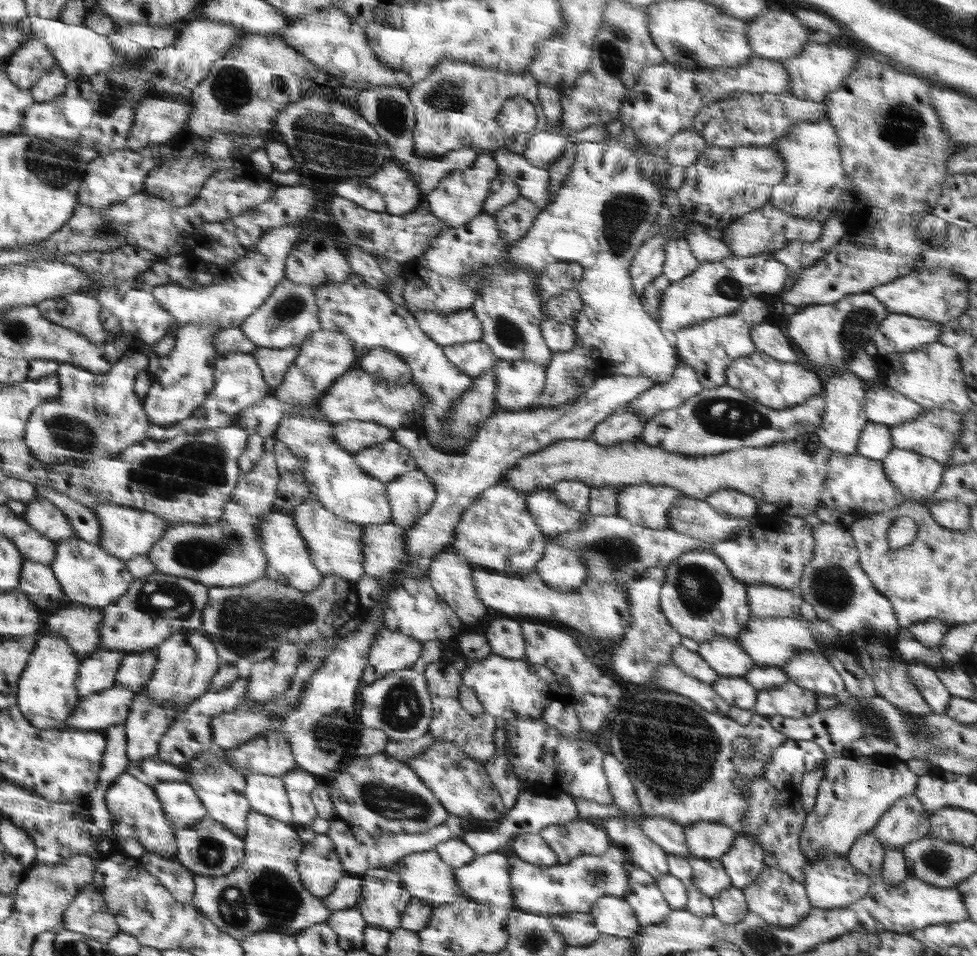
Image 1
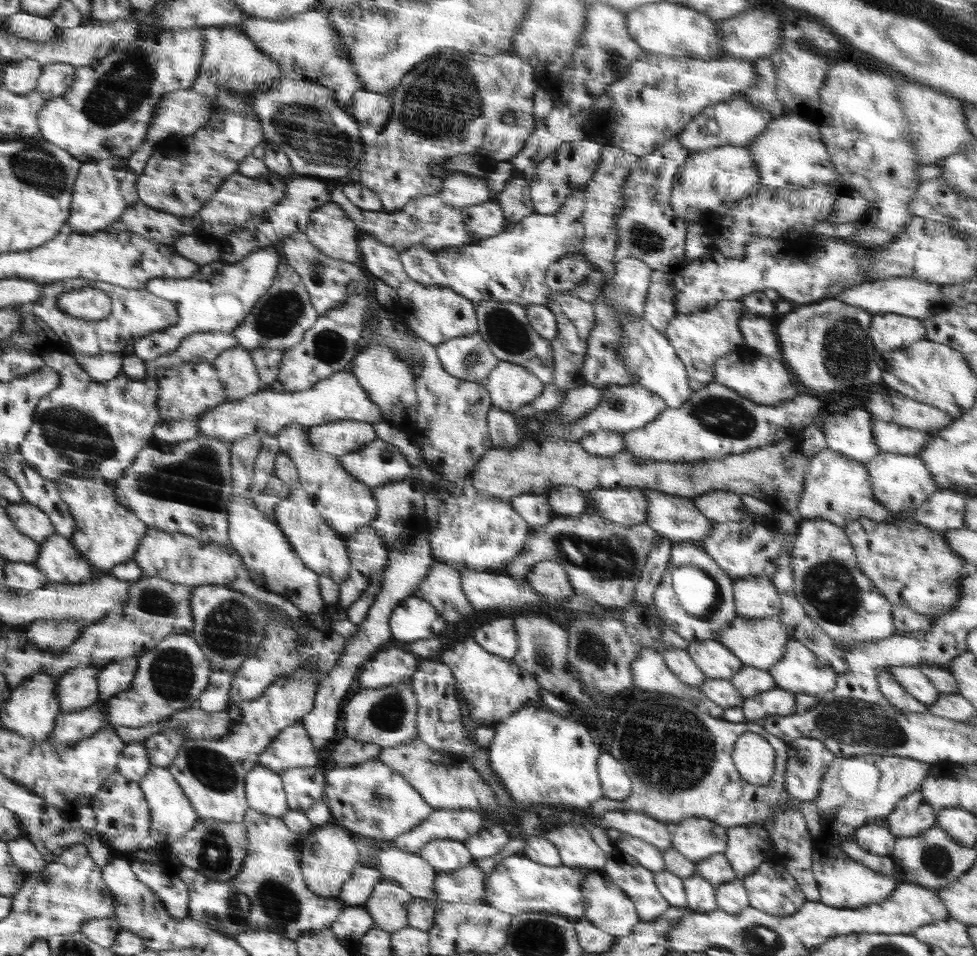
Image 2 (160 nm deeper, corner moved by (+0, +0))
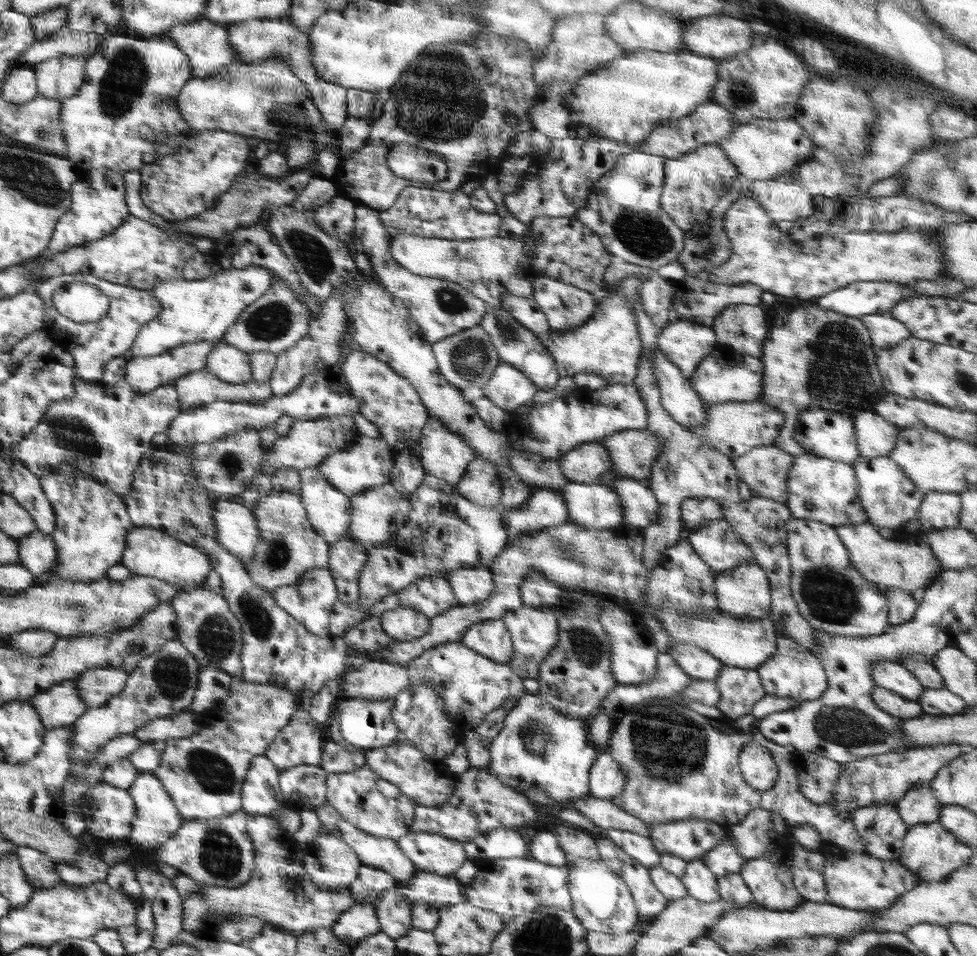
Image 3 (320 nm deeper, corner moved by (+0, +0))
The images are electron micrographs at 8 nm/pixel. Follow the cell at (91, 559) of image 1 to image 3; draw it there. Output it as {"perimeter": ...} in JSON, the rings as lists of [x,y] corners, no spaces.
{"perimeter":[[[36,531],[19,542],[20,565],[33,572],[36,577],[51,573],[55,569],[59,554],[55,538]]]}

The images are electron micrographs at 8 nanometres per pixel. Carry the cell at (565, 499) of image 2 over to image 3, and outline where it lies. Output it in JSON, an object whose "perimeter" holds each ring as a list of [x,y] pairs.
{"perimeter":[[[533,488],[528,502],[519,509],[510,509],[503,514],[503,522],[508,533],[508,545],[516,541],[518,535],[544,531],[552,526],[564,525],[568,511],[564,497],[559,490]]]}

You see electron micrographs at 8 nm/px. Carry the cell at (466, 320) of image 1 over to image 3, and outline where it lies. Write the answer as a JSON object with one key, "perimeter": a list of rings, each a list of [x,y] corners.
{"perimeter":[[[357,203],[355,208],[355,236],[360,238],[362,246],[366,248],[365,254],[372,264],[373,276],[377,282],[381,283],[384,290],[403,300],[410,316],[418,323],[424,333],[425,339],[429,343],[435,343],[464,329],[480,325],[483,316],[496,306],[474,296],[457,282],[420,276],[398,264],[389,255],[388,247],[391,236],[381,223],[378,213],[379,211],[372,207]]]}

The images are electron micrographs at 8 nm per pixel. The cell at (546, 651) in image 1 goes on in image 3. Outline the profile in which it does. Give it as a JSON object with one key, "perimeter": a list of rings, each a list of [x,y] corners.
{"perimeter":[[[522,605],[508,611],[501,619],[511,636],[514,652],[507,665],[516,672],[520,679],[537,680],[540,672],[540,663],[544,657],[554,648],[559,639],[559,614],[552,614],[550,610],[538,610],[538,607]]]}

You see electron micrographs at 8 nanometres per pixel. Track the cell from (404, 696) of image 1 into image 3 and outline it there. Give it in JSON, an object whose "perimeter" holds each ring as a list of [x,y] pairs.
{"perimeter":[[[345,698],[333,708],[331,716],[330,739],[344,750],[369,751],[370,749],[387,747],[397,741],[398,729],[390,718],[395,698],[386,700],[366,700],[362,698]]]}

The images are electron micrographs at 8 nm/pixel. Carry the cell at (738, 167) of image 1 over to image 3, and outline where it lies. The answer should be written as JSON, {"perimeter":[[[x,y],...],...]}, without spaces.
{"perimeter":[[[717,143],[705,144],[680,158],[666,159],[664,172],[661,208],[684,231],[697,225],[702,217],[709,214],[715,202],[726,189],[729,190],[732,179],[740,175]]]}

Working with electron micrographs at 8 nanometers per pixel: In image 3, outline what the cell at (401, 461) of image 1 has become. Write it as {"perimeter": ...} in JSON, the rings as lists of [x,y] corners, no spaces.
{"perimeter":[[[360,438],[360,442],[342,452],[334,452],[318,465],[320,473],[338,492],[353,497],[371,487],[390,483],[390,472],[394,468],[397,453],[380,438]]]}

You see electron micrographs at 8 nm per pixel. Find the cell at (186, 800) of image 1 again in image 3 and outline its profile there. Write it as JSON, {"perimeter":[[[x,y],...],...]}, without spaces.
{"perimeter":[[[141,771],[136,780],[127,788],[128,794],[136,805],[136,816],[133,818],[133,827],[129,834],[131,841],[136,846],[147,850],[158,850],[160,846],[170,840],[175,832],[183,826],[186,820],[170,793],[164,788],[162,781],[154,772]]]}

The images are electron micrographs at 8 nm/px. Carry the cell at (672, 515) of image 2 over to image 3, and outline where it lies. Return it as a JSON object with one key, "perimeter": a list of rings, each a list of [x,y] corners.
{"perimeter":[[[620,477],[613,480],[611,487],[620,497],[624,524],[646,529],[656,522],[659,502],[644,482]]]}

